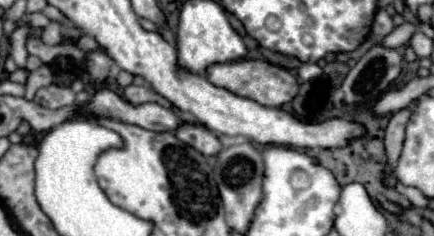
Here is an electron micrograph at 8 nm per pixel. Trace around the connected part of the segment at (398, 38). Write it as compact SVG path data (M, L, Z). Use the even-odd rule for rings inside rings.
M404 22L402 26L394 28L390 34L386 34L386 36L382 38L382 46L384 46L384 48L400 48L400 46L408 44L410 36L414 34L414 30L416 30L416 26L414 26L414 24Z

